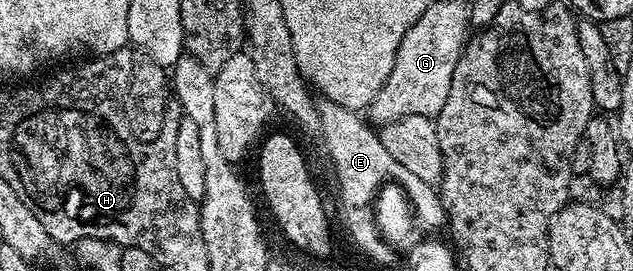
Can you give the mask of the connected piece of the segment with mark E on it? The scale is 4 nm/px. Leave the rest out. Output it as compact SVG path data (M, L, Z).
M321 100L318 105L320 111L319 132L324 133L324 145L328 148L328 157L332 160L332 165L336 168L336 181L340 184L340 201L344 204L344 221L348 224L348 229L352 234L351 240L364 241L364 245L372 245L372 233L368 229L375 229L377 225L368 225L368 212L374 209L376 194L380 186L385 181L396 181L407 193L407 200L411 202L414 210L414 217L417 222L425 229L436 229L439 225L443 226L446 221L446 210L443 201L440 200L440 194L430 183L418 179L418 175L406 171L386 147L382 147L379 132L359 112L342 107L333 101Z

